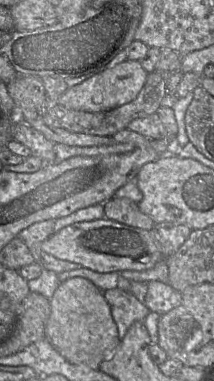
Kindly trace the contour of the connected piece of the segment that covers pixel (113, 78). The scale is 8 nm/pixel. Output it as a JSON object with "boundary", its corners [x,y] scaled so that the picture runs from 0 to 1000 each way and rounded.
{"boundary":[[[584,157],[425,199],[374,220],[304,234],[271,249],[262,281],[425,297],[533,286],[636,257],[682,215],[687,197],[650,160]]]}

